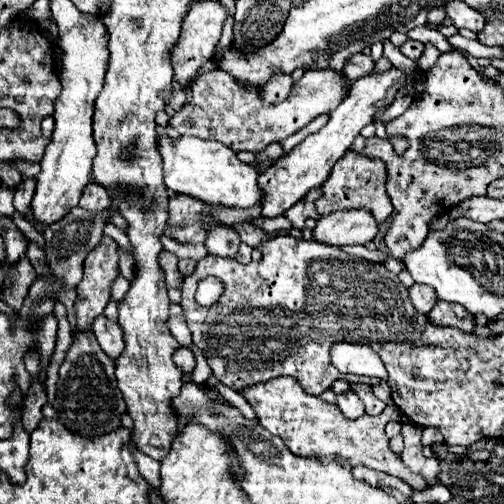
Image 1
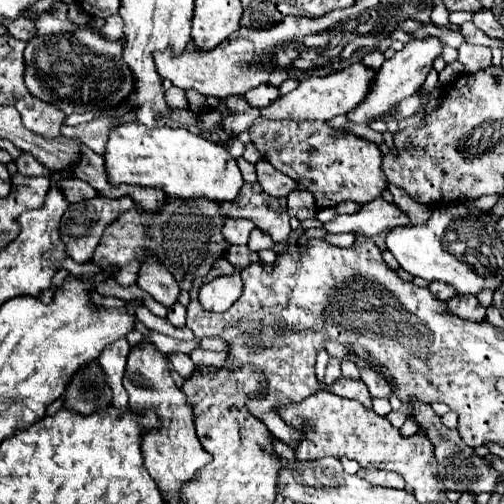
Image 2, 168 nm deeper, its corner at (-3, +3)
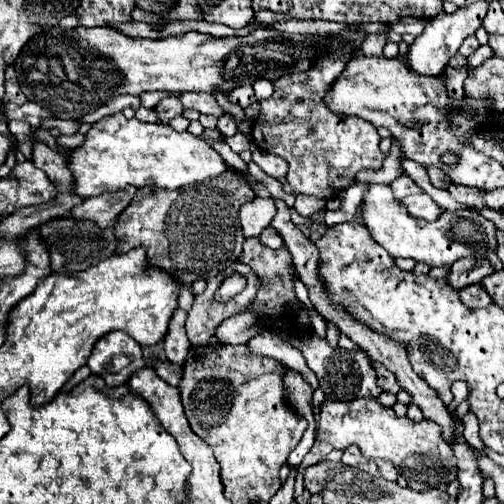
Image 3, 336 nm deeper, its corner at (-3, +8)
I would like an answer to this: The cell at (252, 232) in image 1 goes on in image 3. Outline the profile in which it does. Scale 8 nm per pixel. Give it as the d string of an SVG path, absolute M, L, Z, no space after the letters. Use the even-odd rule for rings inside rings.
M271 226L265 228L259 238L261 238L263 244L267 244L269 248L281 248L281 246L283 246L283 238L281 238L279 232L277 232L275 228L271 228Z

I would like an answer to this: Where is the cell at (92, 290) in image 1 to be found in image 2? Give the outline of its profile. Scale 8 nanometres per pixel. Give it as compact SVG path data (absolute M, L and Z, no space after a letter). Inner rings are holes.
M173 199L167 203L167 209L163 207L159 213L147 213L141 209L131 209L131 213L123 213L119 221L113 221L105 231L103 237L93 253L93 263L101 269L117 269L115 281L123 287L129 287L135 283L139 261L143 259L143 253L147 249L155 253L167 269L181 279L197 279L205 277L215 261L215 257L221 257L229 245L223 241L221 235L223 217L219 215L219 207L211 199Z

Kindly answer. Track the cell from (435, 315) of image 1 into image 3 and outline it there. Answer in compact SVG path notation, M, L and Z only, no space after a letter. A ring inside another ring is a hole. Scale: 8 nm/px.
M473 284L473 286L461 288L459 294L461 294L463 304L467 304L469 308L487 308L493 302L491 296L487 294L487 290L483 288L483 284Z

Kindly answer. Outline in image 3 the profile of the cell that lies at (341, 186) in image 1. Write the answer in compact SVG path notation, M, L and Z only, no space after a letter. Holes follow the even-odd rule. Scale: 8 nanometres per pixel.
M343 44L337 54L315 58L311 70L277 78L273 82L273 96L259 102L261 114L255 118L251 136L261 150L277 154L289 164L287 184L295 194L313 194L319 198L337 196L353 184L359 170L377 170L383 164L385 156L379 150L381 136L377 134L377 128L361 118L339 116L325 104L331 84L341 76L351 58L353 46Z

